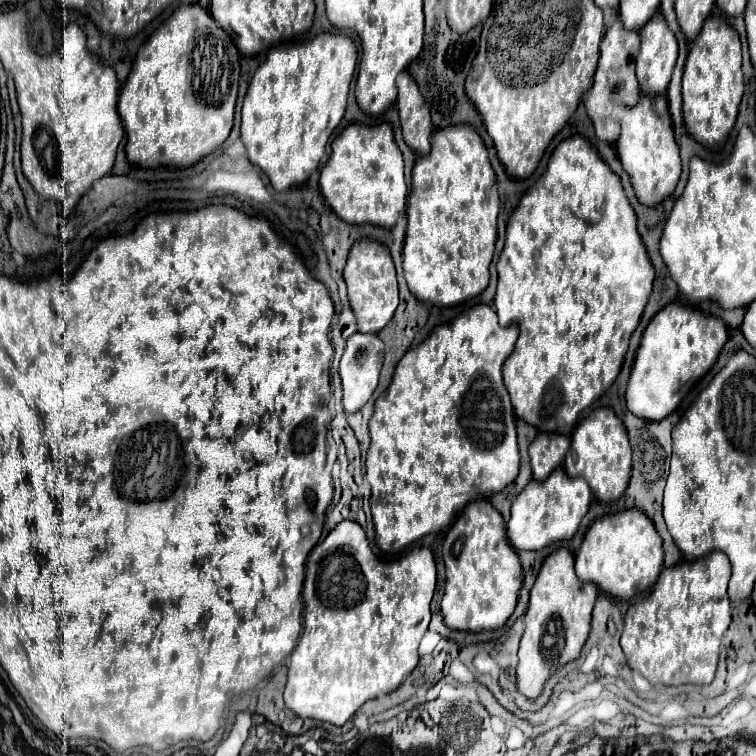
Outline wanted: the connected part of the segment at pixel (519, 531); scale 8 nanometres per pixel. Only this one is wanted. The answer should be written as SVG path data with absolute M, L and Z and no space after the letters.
M554 470L548 480L536 482L532 480L514 500L512 516L506 526L506 538L514 550L542 550L544 546L560 540L570 540L582 518L586 516L592 504L592 490L584 482L584 478L568 478L564 470Z

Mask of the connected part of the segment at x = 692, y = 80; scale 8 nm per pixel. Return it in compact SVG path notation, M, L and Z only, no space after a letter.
M712 14L690 46L682 76L682 112L688 134L702 146L720 148L728 140L730 130L736 122L742 94L744 78L738 32L720 14Z

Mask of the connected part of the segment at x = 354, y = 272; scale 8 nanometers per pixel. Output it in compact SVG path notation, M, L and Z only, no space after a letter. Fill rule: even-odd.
M368 238L358 240L350 250L350 256L344 268L344 280L348 284L348 300L356 316L358 330L368 334L380 332L388 324L388 320L394 316L398 306L398 282L396 282L394 262L388 248L376 240L368 240Z

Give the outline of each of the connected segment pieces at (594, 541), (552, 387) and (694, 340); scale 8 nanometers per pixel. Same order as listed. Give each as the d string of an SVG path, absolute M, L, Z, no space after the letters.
M638 508L622 510L622 512L616 512L616 514L610 514L610 516L596 520L588 528L584 542L576 554L576 574L582 582L594 582L606 594L610 594L614 598L624 598L624 600L632 598L636 592L642 592L642 590L654 586L662 568L664 568L662 538L656 532L656 528L652 526L652 520Z
M570 136L562 140L556 150L552 152L548 166L544 174L536 180L536 184L522 196L518 208L508 220L506 228L506 246L500 254L498 260L498 292L494 298L494 310L498 314L498 322L502 326L516 324L518 326L518 340L514 352L506 358L504 362L504 386L510 394L514 412L520 420L532 424L534 428L542 432L556 432L556 434L572 434L574 426L578 424L580 414L596 400L600 398L616 380L624 354L628 350L628 342L632 338L632 332L636 330L640 316L644 312L644 306L650 298L652 292L652 282L654 282L654 266L646 254L646 248L642 244L642 238L636 230L636 214L624 194L624 188L620 184L620 178L608 168L608 164L598 156L596 148L584 138L584 136Z
M678 302L664 306L648 324L636 352L636 362L632 366L626 390L626 400L632 414L650 422L670 416L688 390L712 370L726 340L728 328L722 320Z

